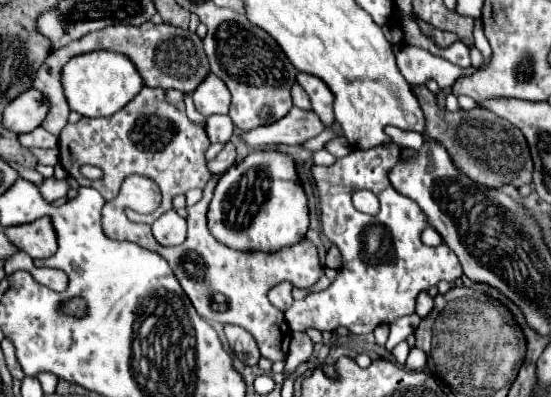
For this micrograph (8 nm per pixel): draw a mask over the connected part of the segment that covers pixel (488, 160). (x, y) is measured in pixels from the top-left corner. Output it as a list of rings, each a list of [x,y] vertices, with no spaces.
[[[424,85],[412,87],[412,91],[418,97],[420,107],[426,115],[428,135],[448,149],[454,165],[470,179],[494,189],[500,189],[502,185],[520,187],[532,183],[532,157],[520,129],[480,107],[472,111],[458,109],[456,113],[444,111],[438,107],[436,95],[430,93]]]

